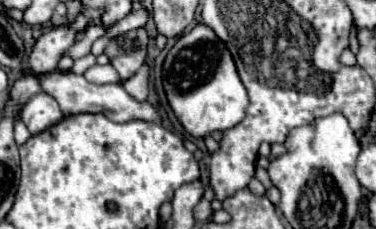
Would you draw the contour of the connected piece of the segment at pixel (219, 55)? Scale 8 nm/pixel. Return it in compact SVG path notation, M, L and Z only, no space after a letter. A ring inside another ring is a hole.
M197 23L189 33L181 35L163 63L163 89L177 119L193 137L205 137L213 131L235 127L249 105L247 91L237 75L231 51L219 41L211 27Z

